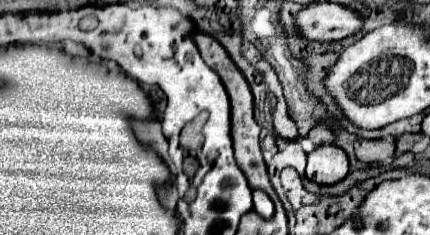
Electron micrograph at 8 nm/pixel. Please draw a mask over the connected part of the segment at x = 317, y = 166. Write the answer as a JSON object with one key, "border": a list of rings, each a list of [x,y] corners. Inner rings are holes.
{"border":[[[318,146],[308,154],[306,176],[318,184],[334,184],[348,174],[348,156],[338,146]]]}

